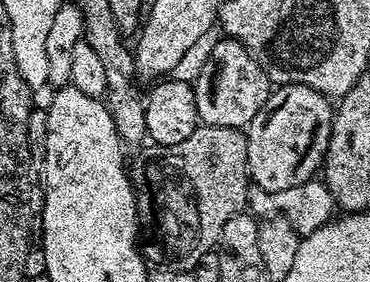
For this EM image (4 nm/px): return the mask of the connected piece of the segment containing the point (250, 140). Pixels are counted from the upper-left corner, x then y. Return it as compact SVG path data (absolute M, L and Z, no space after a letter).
M300 84L276 87L245 129L250 183L266 192L280 192L316 179L327 154L332 119L332 101L317 90Z

